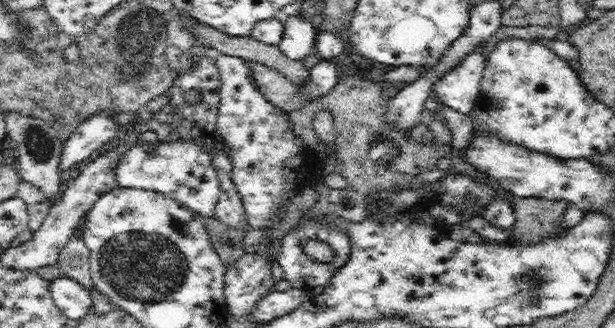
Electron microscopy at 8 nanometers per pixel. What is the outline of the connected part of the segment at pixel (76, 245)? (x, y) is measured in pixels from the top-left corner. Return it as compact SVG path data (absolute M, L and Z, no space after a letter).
M79 232L72 235L70 243L62 249L57 265L69 279L77 281L85 289L95 290L91 279L89 249L83 243Z

